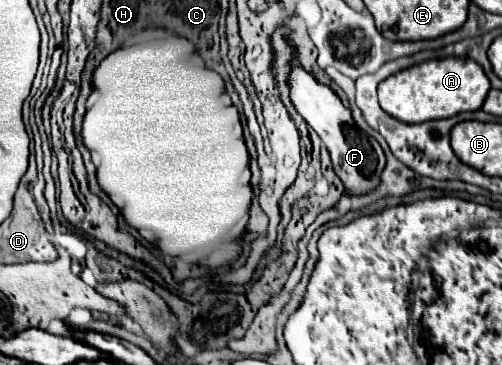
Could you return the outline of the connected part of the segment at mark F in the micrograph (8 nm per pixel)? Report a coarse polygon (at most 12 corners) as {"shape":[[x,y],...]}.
{"shape":[[299,63],[289,97],[355,195],[375,189],[385,155],[329,85]]}

